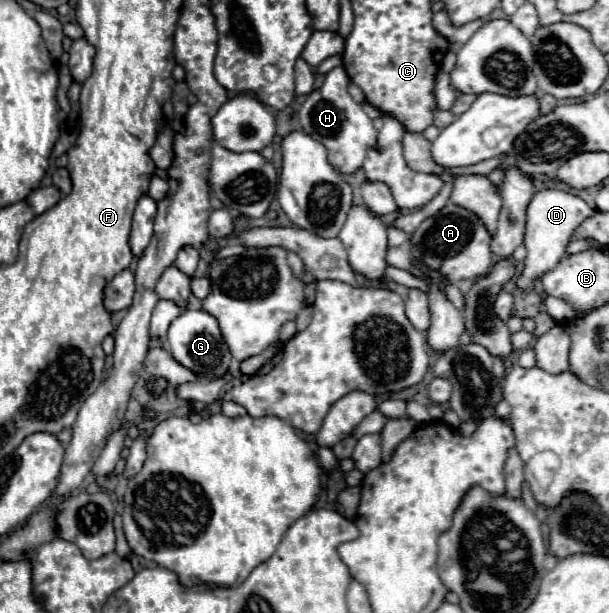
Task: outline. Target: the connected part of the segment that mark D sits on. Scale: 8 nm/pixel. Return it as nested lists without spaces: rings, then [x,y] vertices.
[[[544,188],[532,196],[528,204],[528,220],[526,220],[526,236],[524,236],[524,246],[528,254],[524,260],[522,276],[518,278],[518,286],[522,290],[532,290],[534,278],[552,270],[560,262],[560,258],[564,256],[566,244],[574,234],[574,228],[590,214],[592,214],[592,208],[588,208],[588,204],[580,196],[574,196],[566,190]]]

